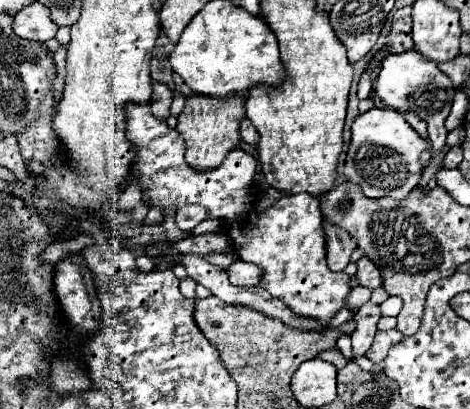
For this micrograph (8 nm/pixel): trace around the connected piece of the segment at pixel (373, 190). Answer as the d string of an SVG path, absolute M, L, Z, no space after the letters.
M369 109L355 119L351 131L353 139L343 169L345 177L361 185L367 197L405 199L411 191L409 187L415 187L423 173L419 155L429 147L429 143L419 137L419 133L405 121L399 111L393 109Z

